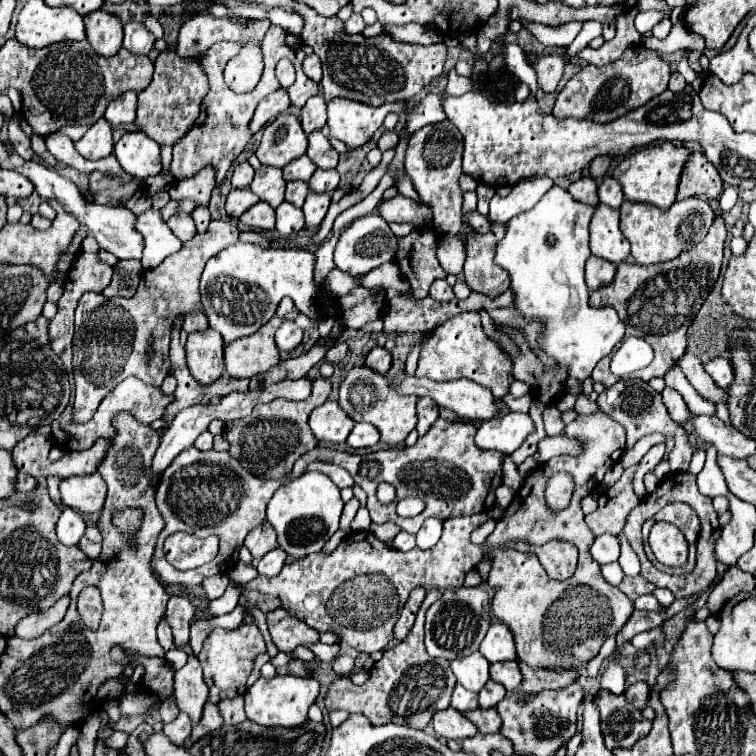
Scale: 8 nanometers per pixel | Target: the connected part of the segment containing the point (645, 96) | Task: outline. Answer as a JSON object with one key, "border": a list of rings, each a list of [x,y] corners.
{"border":[[[633,45],[625,49],[625,53],[605,65],[605,67],[583,67],[559,93],[553,115],[555,117],[581,117],[581,119],[593,119],[597,123],[607,123],[623,115],[623,107],[627,111],[645,105],[655,95],[663,93],[667,89],[669,81],[669,63],[661,59],[655,51]]]}

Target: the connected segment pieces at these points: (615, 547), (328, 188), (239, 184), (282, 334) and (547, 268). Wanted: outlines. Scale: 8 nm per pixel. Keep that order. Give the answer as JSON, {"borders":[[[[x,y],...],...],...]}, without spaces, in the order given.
{"borders":[[[[601,535],[591,545],[591,555],[599,565],[613,563],[619,559],[619,541],[615,535]]],[[[317,169],[313,173],[313,179],[309,179],[309,189],[315,193],[331,193],[339,185],[339,173],[337,169]]],[[[247,161],[235,165],[233,177],[231,177],[231,185],[235,189],[247,189],[251,185],[251,181],[253,181],[253,167]]],[[[285,319],[275,333],[275,343],[281,351],[293,351],[303,341],[303,329],[299,329],[293,321]]],[[[555,185],[545,197],[531,209],[517,217],[513,217],[507,225],[505,239],[497,245],[495,263],[509,271],[511,289],[515,293],[515,307],[525,317],[537,317],[545,323],[545,333],[541,337],[541,347],[547,355],[551,355],[559,365],[569,367],[569,375],[579,381],[587,379],[601,357],[609,355],[613,347],[623,339],[625,325],[617,317],[613,307],[589,307],[589,289],[585,285],[585,261],[589,259],[589,221],[595,213],[595,205],[585,205],[575,201],[567,189]]]]}

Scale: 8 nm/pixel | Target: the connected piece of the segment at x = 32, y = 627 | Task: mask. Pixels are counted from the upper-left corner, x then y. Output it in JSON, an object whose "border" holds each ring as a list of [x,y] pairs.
{"border":[[[69,595],[61,597],[53,607],[49,607],[45,611],[27,615],[25,619],[21,619],[17,623],[15,635],[21,637],[21,639],[35,639],[35,637],[43,635],[45,631],[49,631],[53,625],[57,625],[63,619],[63,615],[67,611],[67,605],[69,605]]]}

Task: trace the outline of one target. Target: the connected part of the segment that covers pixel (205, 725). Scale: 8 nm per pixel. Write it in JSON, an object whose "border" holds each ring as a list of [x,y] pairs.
{"border":[[[205,703],[205,709],[203,709],[203,717],[201,721],[193,727],[193,733],[191,733],[191,741],[195,743],[197,739],[201,739],[203,735],[207,735],[209,731],[215,731],[217,727],[223,725],[223,719],[219,715],[219,709],[217,705],[213,703]]]}

